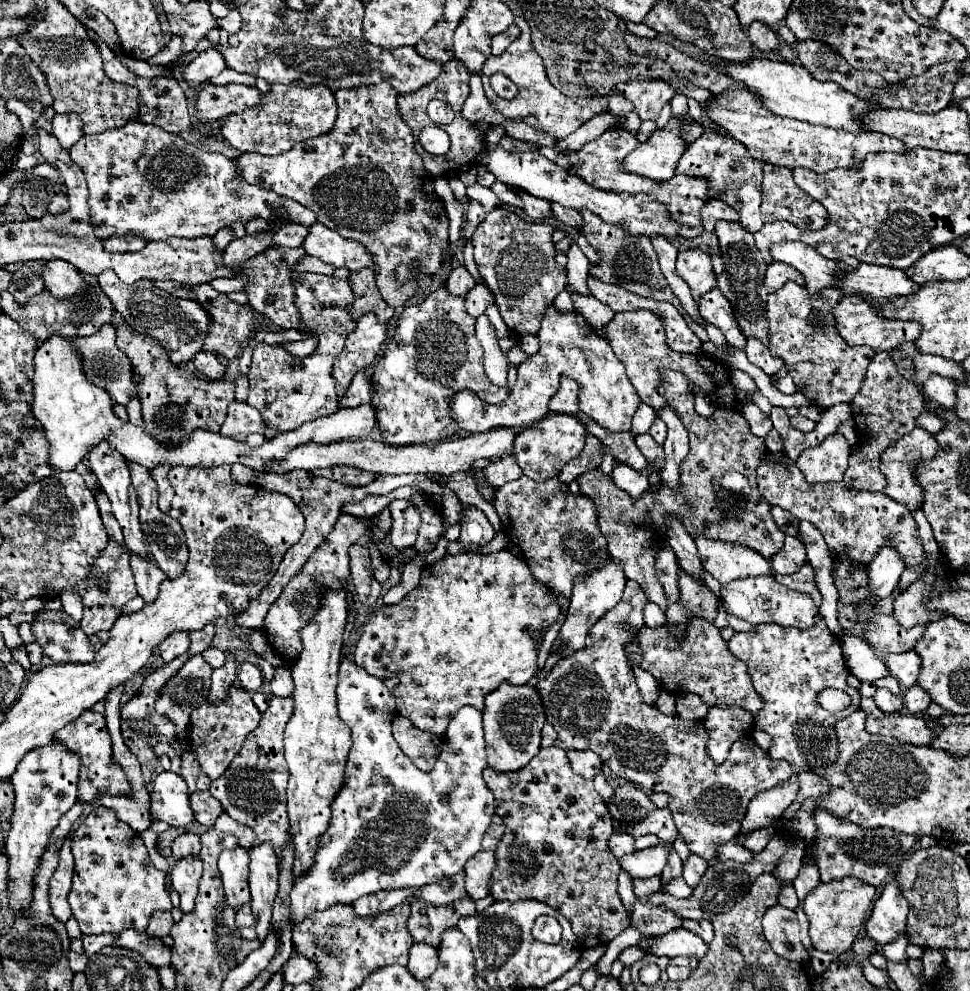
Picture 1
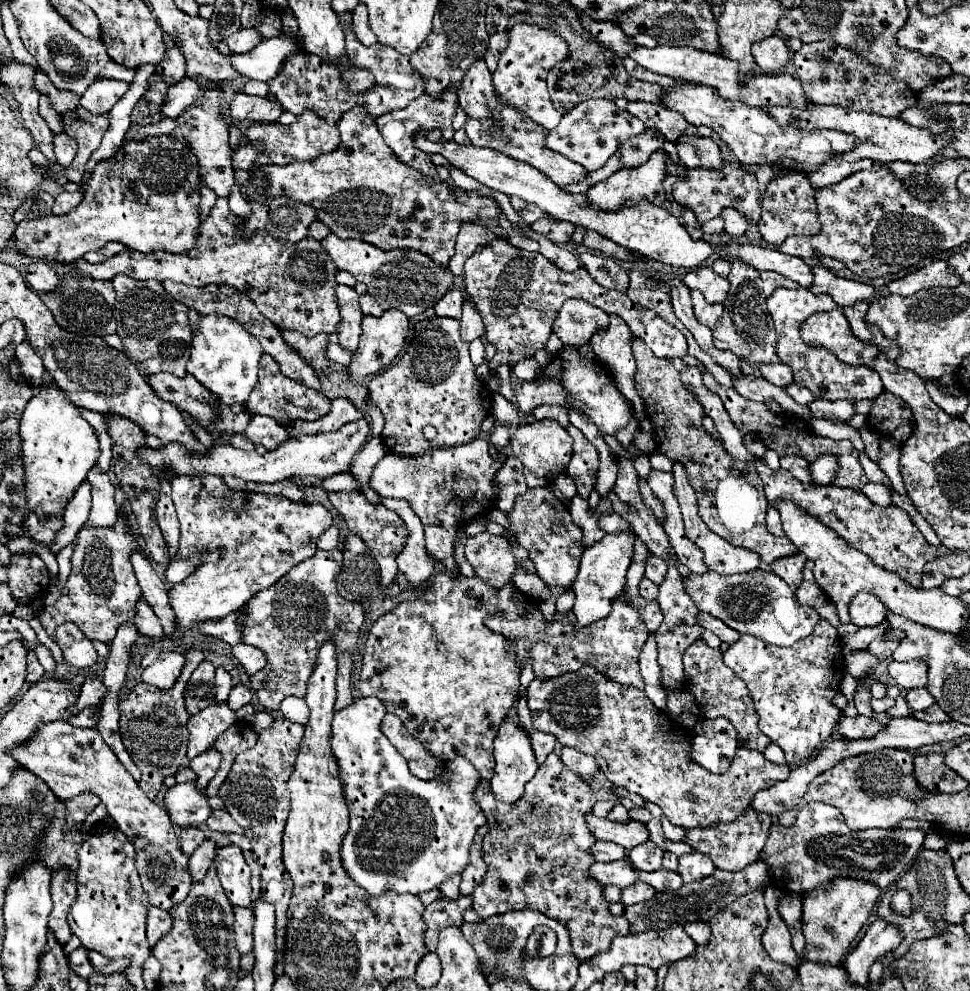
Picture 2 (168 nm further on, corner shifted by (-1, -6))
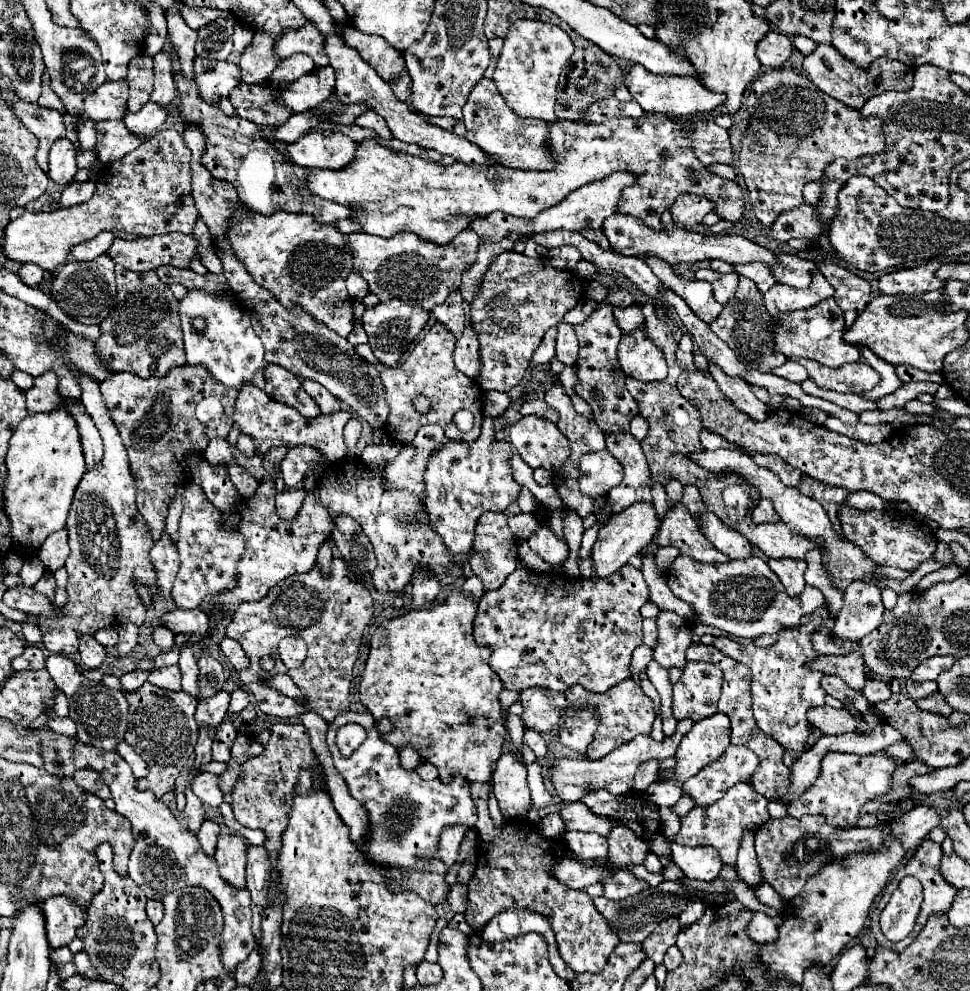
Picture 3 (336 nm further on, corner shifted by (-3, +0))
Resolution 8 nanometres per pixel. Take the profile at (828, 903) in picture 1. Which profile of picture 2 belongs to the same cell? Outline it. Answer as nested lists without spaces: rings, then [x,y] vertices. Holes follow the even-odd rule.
[[[834,880],[830,888],[806,892],[802,902],[802,922],[806,924],[806,960],[838,966],[866,924],[880,892],[880,888],[874,888],[874,884],[866,884],[862,880]]]

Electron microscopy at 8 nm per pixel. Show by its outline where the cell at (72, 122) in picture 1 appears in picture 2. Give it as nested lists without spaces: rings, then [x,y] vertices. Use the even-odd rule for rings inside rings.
[[[60,132],[54,136],[54,152],[56,152],[56,162],[60,166],[70,166],[72,160],[74,160],[74,154],[76,154],[76,146],[78,142],[68,136],[66,132]]]

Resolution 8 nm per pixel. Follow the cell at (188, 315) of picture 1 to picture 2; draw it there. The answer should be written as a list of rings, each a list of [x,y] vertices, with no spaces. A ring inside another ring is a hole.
[[[116,276],[112,280],[118,304],[118,330],[126,348],[126,356],[136,364],[144,376],[170,372],[174,376],[186,376],[186,364],[190,360],[192,330],[188,322],[188,308],[176,302],[160,282],[134,280],[130,276]]]

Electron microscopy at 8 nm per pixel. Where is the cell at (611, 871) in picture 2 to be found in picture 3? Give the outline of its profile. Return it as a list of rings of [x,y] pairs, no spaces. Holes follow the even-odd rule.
[[[560,860],[558,866],[552,866],[552,870],[548,870],[558,882],[562,882],[566,888],[572,890],[582,890],[590,884],[602,882],[602,878],[608,878],[608,874],[612,872],[608,866],[586,866],[580,864],[576,860]]]

